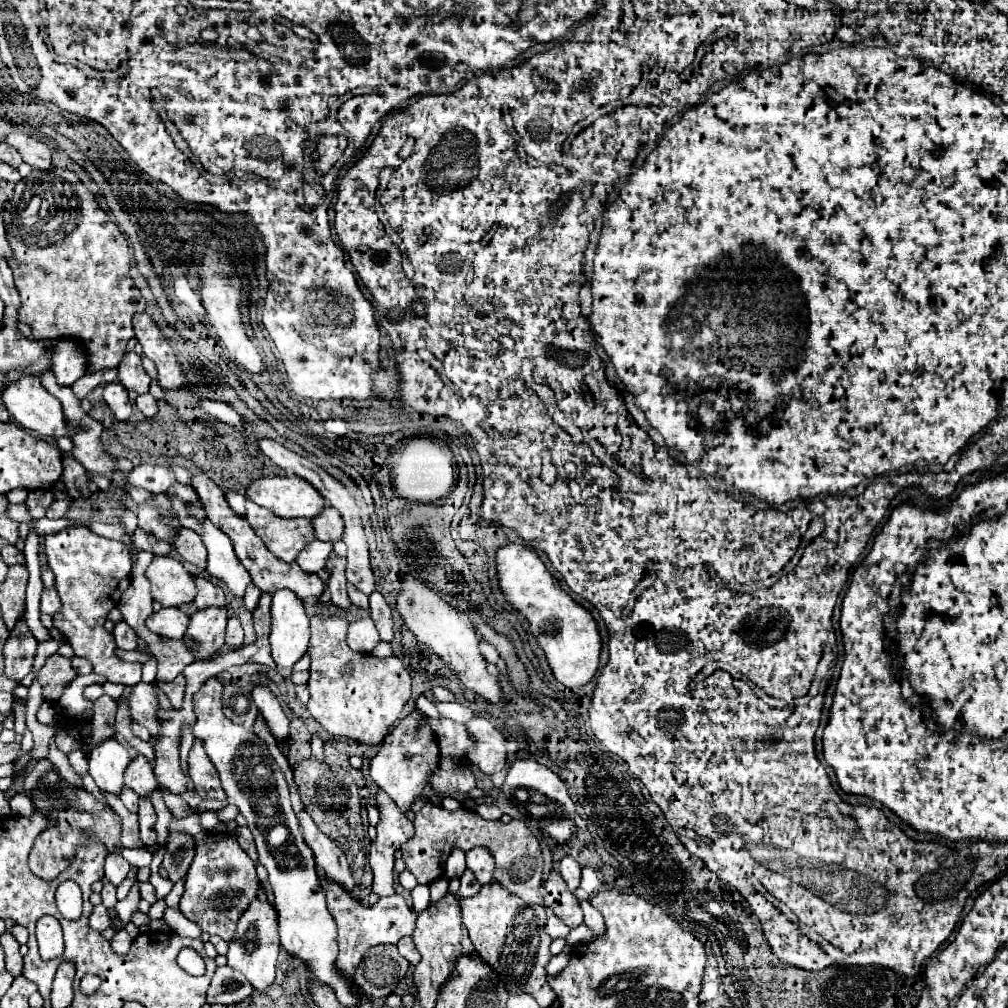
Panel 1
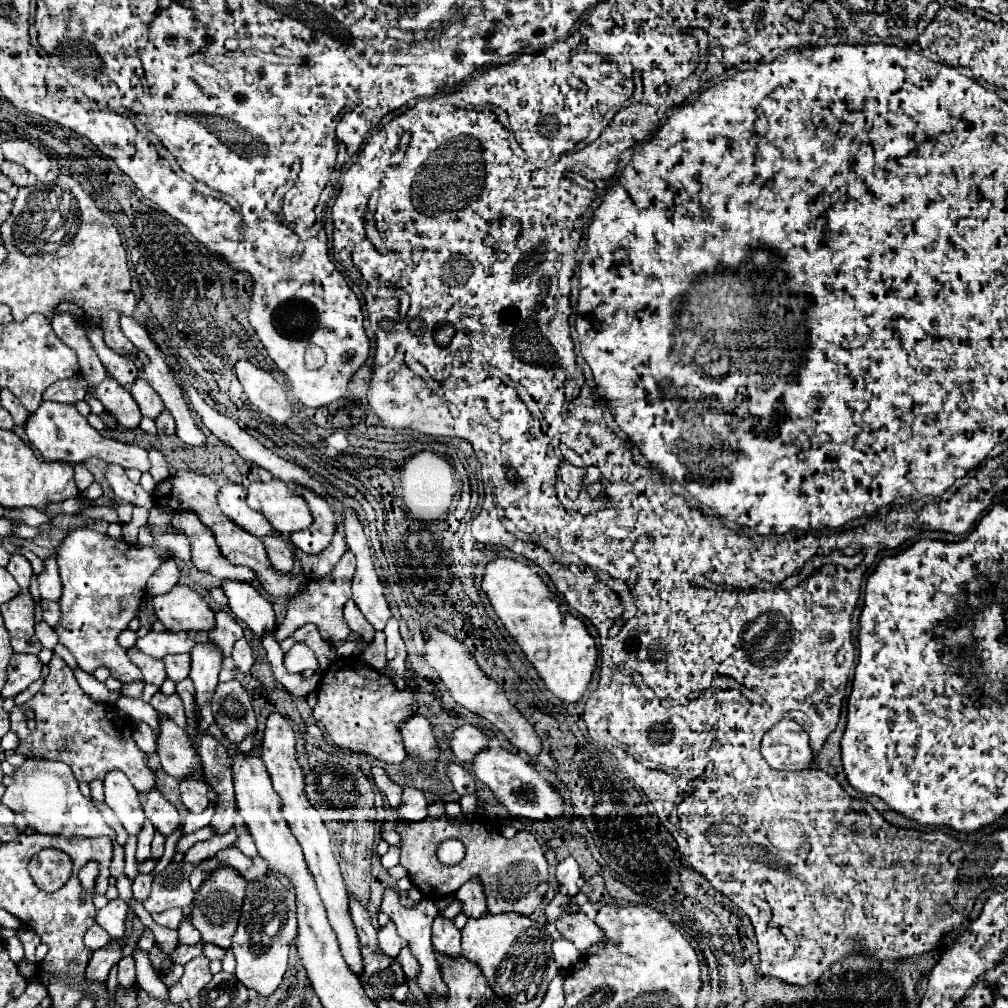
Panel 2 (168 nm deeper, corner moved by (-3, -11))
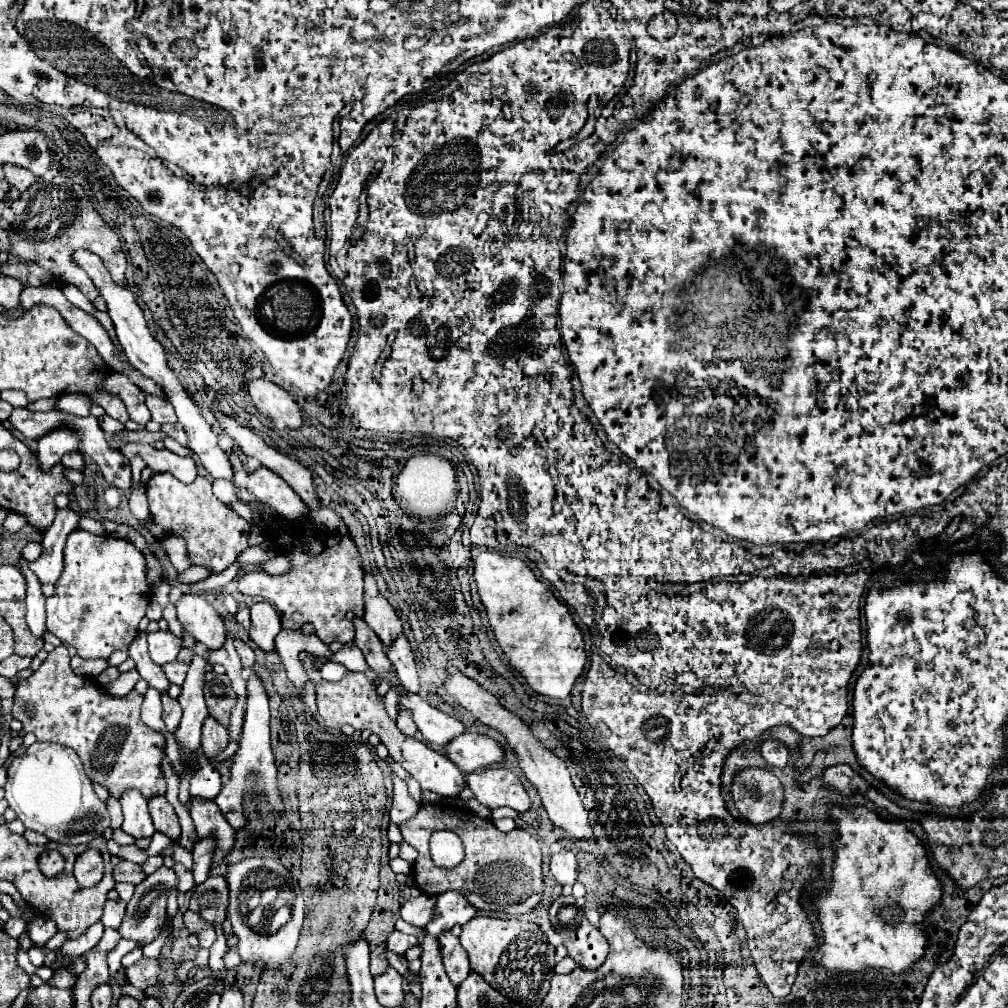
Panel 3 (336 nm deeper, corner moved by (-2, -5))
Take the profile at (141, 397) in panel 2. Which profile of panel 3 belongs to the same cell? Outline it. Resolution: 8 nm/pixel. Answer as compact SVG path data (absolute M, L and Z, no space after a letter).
M146 396L146 404L152 412L152 420L158 424L168 424L168 422L178 422L174 408L170 402L166 402L164 398L158 396Z

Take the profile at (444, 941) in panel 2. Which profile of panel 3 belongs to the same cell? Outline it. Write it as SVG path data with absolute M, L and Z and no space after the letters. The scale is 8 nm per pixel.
M450 932L440 934L440 952L444 958L446 974L452 980L454 986L460 986L464 978L470 974L470 964L468 964L468 954L464 954L464 948L460 946L460 940L452 936Z

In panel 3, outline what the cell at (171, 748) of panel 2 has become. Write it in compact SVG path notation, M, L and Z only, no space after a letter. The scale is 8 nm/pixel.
M196 758L196 762L192 762L192 764L200 764L200 768L196 770L196 774L190 780L190 800L194 800L194 798L196 800L214 800L222 788L218 770L210 764L208 758Z

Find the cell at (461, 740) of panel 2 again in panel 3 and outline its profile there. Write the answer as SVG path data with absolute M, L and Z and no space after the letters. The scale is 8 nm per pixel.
M390 672L386 676L386 682L390 684L390 690L398 692L398 710L412 712L412 718L414 718L414 722L416 722L416 726L422 732L426 742L444 746L452 738L466 732L466 728L464 728L464 724L460 720L456 720L452 716L446 716L444 712L432 708L418 694L412 694L412 692L404 690L394 672Z

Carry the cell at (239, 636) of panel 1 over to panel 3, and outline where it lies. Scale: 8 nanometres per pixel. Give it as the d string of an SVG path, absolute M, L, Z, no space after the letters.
M234 640L234 646L236 646L236 652L238 652L242 664L246 668L250 668L252 666L252 648L246 642L242 642L242 640Z

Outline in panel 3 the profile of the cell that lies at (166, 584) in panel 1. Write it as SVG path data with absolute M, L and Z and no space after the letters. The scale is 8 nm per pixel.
M184 594L176 610L184 630L190 632L196 642L208 646L208 650L218 650L226 642L224 622L204 596Z

